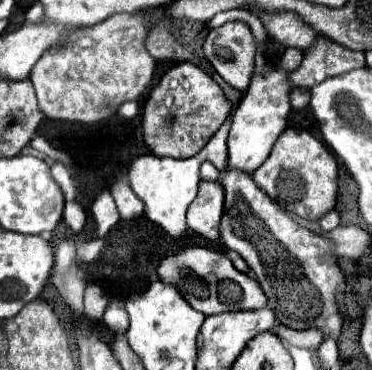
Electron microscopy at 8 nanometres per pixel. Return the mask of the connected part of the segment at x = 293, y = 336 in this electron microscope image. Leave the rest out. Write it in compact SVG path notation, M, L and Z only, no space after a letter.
M280 325L276 329L276 333L288 341L290 345L298 345L298 347L306 347L306 349L312 349L312 347L318 347L326 335L320 331L320 329L308 329L308 331L296 331L296 329L288 329L284 325Z

